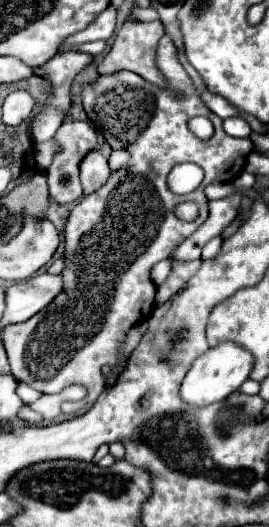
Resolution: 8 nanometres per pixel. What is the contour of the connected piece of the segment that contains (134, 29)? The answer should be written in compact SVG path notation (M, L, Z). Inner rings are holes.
M153 21L153 23L125 23L113 39L113 47L111 51L105 55L105 59L99 63L99 73L107 75L107 73L115 73L119 69L129 69L139 73L141 77L145 77L147 81L151 81L157 87L165 87L167 81L163 77L163 73L157 69L155 65L155 51L157 51L157 43L161 39L161 35L165 35L165 27L161 21Z

